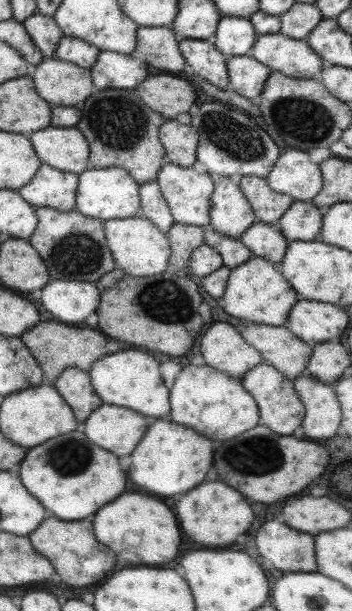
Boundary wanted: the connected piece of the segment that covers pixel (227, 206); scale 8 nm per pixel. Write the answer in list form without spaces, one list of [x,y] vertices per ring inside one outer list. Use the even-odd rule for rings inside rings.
[[[217,178],[209,201],[208,227],[222,236],[239,239],[245,229],[257,222],[235,178]]]

